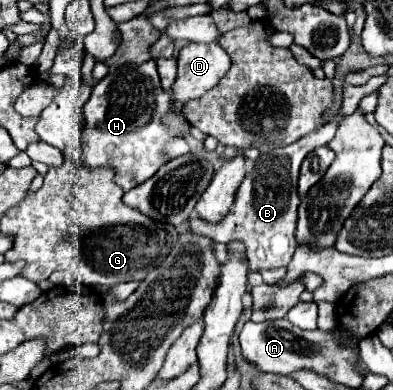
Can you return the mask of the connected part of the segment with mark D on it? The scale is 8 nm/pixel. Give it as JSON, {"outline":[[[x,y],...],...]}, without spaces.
{"outline":[[[186,44],[178,54],[178,78],[172,86],[178,104],[202,96],[216,86],[230,68],[228,52],[218,44]]]}

